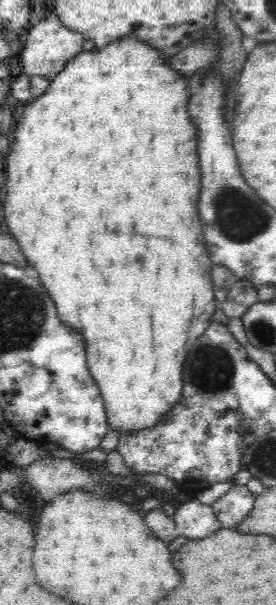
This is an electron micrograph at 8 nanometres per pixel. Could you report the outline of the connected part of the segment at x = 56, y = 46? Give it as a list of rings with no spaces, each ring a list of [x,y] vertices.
[[[47,17],[28,31],[22,53],[23,73],[29,77],[42,77],[51,82],[57,75],[61,75],[69,61],[83,52],[83,43],[85,43],[85,38],[74,31],[65,29],[57,17]]]

